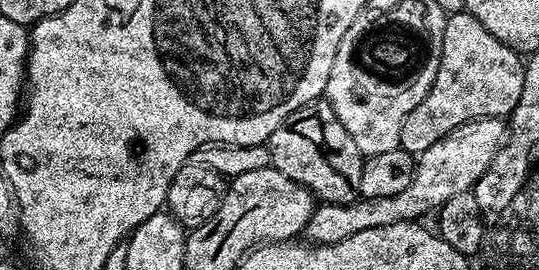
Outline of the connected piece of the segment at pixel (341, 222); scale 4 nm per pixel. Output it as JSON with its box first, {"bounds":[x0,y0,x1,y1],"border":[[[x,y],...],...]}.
{"bounds":[305,116,505,244],"border":[[[486,116],[480,120],[470,120],[457,130],[445,134],[429,150],[418,153],[415,173],[409,186],[401,194],[389,194],[389,198],[360,198],[348,204],[320,203],[309,218],[305,236],[312,244],[332,244],[341,238],[353,238],[361,230],[373,226],[393,226],[393,222],[418,221],[426,212],[434,213],[445,202],[459,198],[462,192],[470,193],[475,184],[489,170],[500,144],[505,139],[505,124],[502,119]]]}

